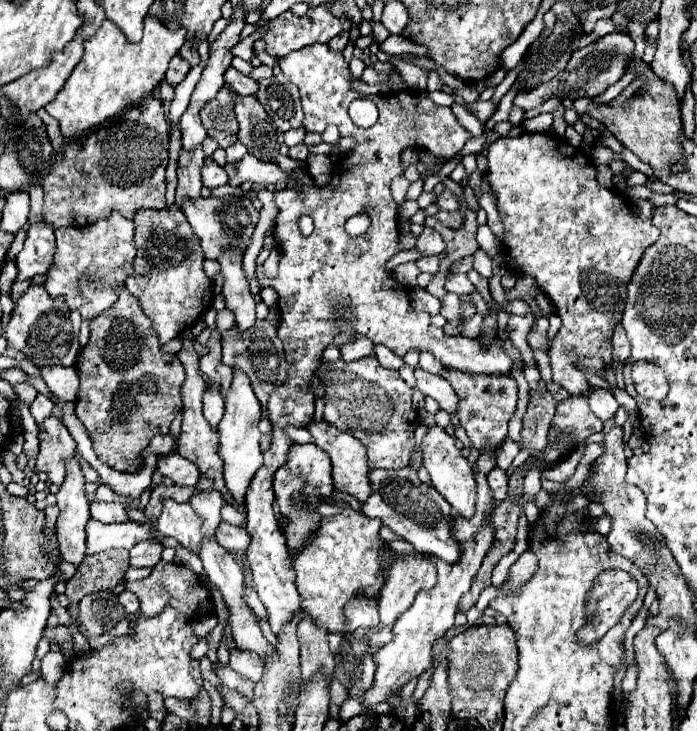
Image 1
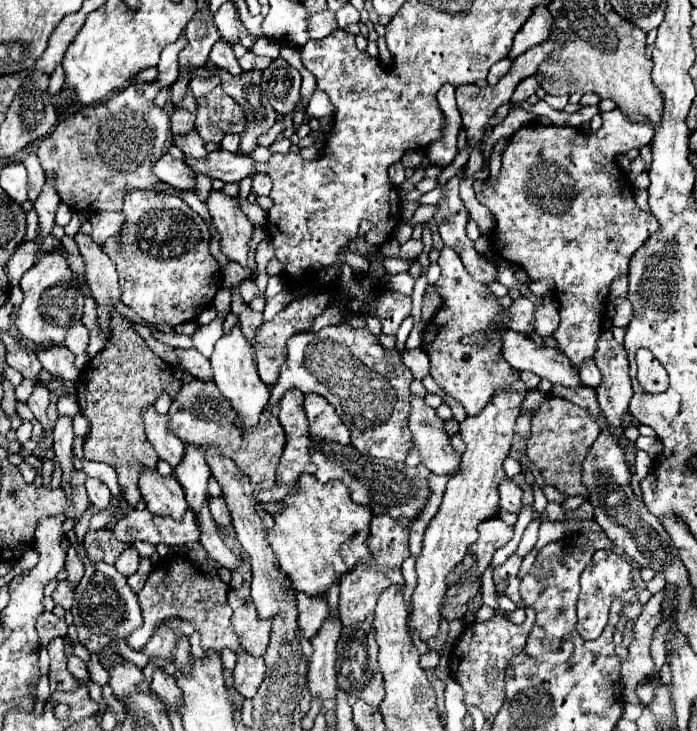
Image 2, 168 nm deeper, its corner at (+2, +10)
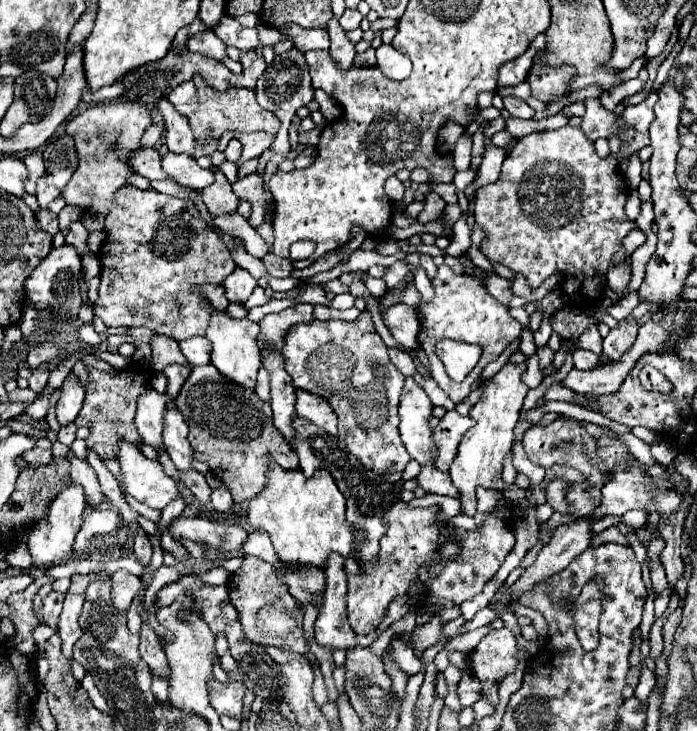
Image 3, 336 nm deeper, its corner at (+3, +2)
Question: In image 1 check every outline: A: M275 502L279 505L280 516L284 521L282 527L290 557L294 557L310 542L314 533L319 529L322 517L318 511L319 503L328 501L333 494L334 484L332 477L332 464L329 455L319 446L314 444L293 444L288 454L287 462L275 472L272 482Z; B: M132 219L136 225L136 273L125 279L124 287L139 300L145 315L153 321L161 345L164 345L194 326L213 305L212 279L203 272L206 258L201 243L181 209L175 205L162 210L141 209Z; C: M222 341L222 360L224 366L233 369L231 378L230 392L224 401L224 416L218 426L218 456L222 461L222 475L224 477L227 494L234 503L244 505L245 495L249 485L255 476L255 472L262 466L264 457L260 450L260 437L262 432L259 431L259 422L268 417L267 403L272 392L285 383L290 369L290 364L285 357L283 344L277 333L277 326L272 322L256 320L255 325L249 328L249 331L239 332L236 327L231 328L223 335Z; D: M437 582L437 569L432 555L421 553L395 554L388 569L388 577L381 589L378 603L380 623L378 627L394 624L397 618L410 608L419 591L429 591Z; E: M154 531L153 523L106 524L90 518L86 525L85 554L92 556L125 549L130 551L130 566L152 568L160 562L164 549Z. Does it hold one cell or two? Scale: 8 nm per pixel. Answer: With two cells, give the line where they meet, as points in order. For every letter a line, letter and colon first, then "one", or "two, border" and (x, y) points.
A: one
B: one
C: two, border (233, 369), (240, 370), (248, 378), (250, 388), (259, 402), (263, 417)
D: one
E: two, border (156, 538), (142, 539), (130, 551)

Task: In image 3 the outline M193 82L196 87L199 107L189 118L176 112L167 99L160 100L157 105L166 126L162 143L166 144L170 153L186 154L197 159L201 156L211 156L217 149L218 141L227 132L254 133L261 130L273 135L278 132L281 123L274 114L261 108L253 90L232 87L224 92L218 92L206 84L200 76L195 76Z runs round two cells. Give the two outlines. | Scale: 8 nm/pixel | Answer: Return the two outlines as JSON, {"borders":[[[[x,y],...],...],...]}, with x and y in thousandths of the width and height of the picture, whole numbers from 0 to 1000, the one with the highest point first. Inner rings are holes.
{"borders":[[[[280,104],[277,112],[286,140],[284,150],[270,161],[273,176],[280,186],[278,218],[288,213],[303,213],[311,204],[313,193],[326,181],[364,182],[374,178],[392,185],[399,181],[403,168],[393,156],[374,148],[363,123],[333,119],[321,126],[313,126],[296,115],[287,104]]],[[[240,135],[230,137],[225,145],[238,172],[232,196],[238,197],[244,209],[278,215],[280,186],[273,176],[270,161],[253,153]]]]}

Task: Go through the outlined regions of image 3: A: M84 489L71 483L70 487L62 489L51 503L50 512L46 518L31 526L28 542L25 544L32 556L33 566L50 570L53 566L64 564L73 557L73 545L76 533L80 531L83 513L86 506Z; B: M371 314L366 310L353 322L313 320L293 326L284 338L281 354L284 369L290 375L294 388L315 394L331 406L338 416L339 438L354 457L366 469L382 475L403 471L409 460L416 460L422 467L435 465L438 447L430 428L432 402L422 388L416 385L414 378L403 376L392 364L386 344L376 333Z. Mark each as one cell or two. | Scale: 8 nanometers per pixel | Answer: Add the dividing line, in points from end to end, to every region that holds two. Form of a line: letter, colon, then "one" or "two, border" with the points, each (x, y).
A: one
B: two, border (405, 377), (398, 400), (398, 430), (406, 453), (410, 458)

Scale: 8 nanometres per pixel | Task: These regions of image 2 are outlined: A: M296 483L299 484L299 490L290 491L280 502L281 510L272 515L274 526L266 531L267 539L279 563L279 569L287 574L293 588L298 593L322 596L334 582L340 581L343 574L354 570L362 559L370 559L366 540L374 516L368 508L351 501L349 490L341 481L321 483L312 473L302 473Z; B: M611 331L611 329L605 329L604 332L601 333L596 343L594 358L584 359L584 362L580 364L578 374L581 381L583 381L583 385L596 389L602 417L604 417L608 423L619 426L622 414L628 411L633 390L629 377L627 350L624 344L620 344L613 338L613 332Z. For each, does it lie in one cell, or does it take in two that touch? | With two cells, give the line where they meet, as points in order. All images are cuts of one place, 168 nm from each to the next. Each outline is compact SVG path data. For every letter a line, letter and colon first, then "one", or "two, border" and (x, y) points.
A: one
B: two, border (594, 358), (600, 373), (600, 381), (596, 388)

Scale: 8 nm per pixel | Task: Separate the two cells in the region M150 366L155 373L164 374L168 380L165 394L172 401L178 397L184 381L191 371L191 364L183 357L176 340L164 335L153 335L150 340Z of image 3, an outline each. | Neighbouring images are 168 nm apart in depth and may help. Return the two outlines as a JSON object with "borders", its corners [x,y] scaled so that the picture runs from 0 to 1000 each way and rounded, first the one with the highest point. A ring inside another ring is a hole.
{"borders":[[[[220,458],[214,472],[218,488],[214,497],[221,503],[222,510],[232,509],[235,503],[247,498],[274,501],[268,490],[263,488],[253,465],[235,458]]],[[[247,498],[232,506],[232,512],[235,512],[238,520],[241,520],[237,534],[241,547],[247,549],[255,543],[255,538],[258,538],[261,532],[264,521],[270,517],[270,513],[273,513],[273,508],[274,501],[258,501],[255,498]]]]}

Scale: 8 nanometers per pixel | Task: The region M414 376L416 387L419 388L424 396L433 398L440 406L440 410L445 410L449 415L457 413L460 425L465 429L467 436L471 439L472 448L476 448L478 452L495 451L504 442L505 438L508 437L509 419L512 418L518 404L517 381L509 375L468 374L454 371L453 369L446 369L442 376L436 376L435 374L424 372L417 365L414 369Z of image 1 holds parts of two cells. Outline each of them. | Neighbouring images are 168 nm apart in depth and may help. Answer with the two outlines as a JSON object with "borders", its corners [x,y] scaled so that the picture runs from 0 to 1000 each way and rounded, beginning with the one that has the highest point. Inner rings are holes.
{"borders":[[[[600,499],[594,505],[594,514],[597,529],[608,542],[621,544],[631,555],[631,561],[638,561],[644,568],[656,564],[660,544],[656,543],[643,520],[633,513],[608,509]]],[[[640,505],[634,517],[644,521],[660,544],[656,569],[659,579],[686,618],[706,618],[729,598],[729,579],[743,553],[743,529],[730,513],[671,512]]]]}

